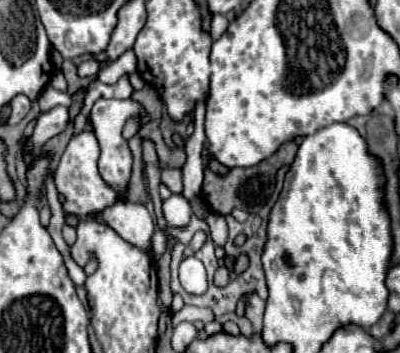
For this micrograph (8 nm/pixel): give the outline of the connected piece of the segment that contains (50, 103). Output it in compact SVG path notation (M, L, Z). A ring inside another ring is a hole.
M46 86L42 90L42 94L38 96L38 104L40 104L40 110L42 112L48 112L50 108L62 104L62 106L70 106L72 100L70 100L70 94L68 92L62 92L62 90L56 90L52 86Z

